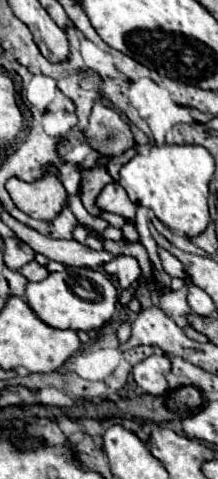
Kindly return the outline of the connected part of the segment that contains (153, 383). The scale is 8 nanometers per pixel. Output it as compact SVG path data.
M151 355L133 367L135 383L149 395L163 395L169 391L165 373L171 371L167 355Z

